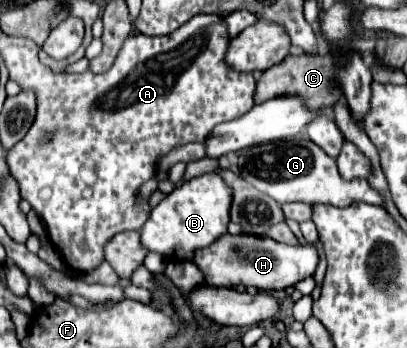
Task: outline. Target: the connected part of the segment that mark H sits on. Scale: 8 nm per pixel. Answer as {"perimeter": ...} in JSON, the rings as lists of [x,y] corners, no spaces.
{"perimeter":[[[224,233],[222,239],[216,239],[216,243],[212,243],[212,247],[206,247],[206,249],[196,251],[196,257],[192,257],[192,263],[198,265],[198,269],[202,271],[204,283],[214,285],[214,287],[236,287],[236,285],[242,283],[244,287],[256,287],[260,291],[282,291],[286,287],[296,285],[304,277],[310,277],[316,271],[318,251],[316,251],[314,245],[298,245],[298,247],[292,247],[292,245],[276,243],[274,239],[268,239],[266,235],[264,237],[256,237],[256,235],[240,233],[240,235],[234,237],[230,233]]]}

